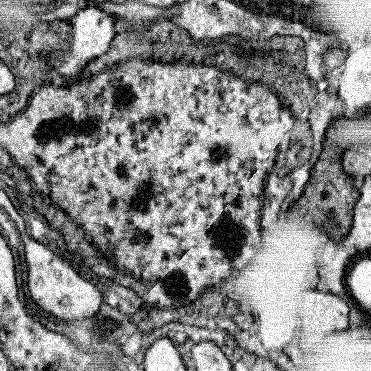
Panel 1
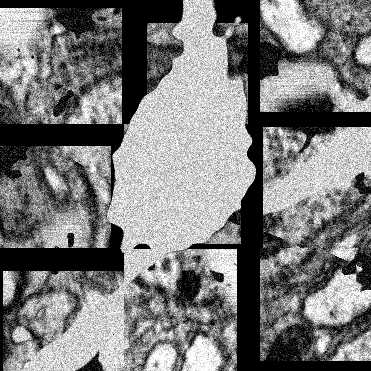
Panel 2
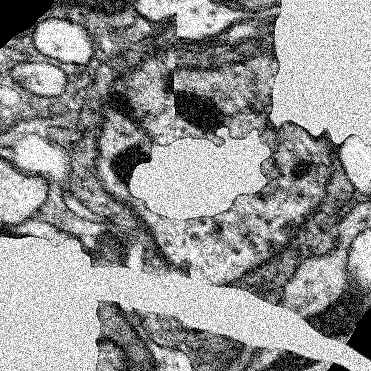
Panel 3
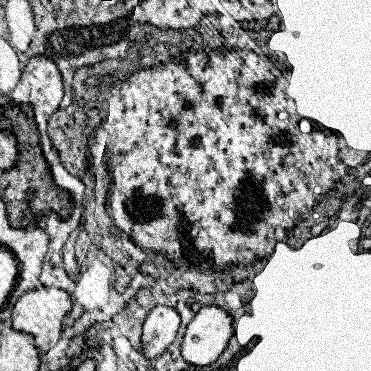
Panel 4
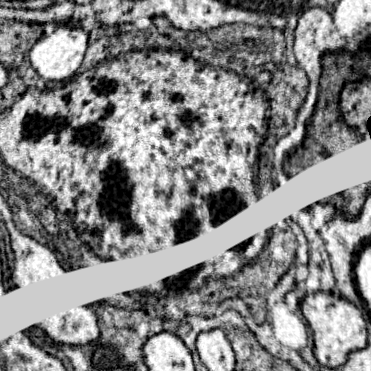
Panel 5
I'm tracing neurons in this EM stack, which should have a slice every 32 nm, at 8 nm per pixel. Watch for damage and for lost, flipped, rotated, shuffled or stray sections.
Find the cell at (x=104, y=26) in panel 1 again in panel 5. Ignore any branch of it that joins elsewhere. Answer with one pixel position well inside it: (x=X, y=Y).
(x=58, y=56)

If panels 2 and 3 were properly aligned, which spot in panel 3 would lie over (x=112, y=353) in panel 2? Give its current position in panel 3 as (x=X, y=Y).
(x=33, y=153)

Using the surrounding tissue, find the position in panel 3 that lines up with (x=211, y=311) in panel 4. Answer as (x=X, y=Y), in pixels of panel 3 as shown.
(x=88, y=54)

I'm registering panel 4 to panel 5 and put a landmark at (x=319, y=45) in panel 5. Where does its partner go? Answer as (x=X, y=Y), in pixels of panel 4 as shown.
(x=37, y=90)

